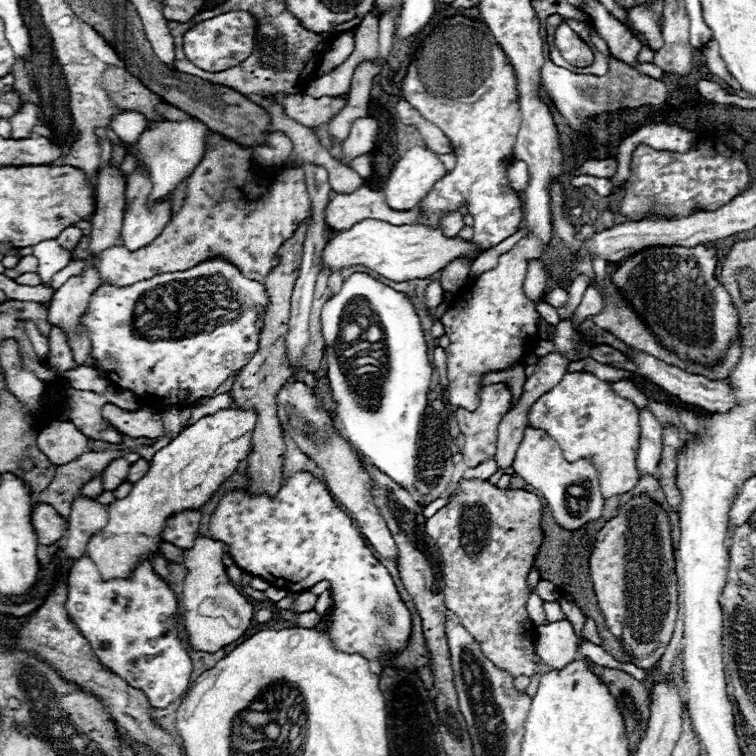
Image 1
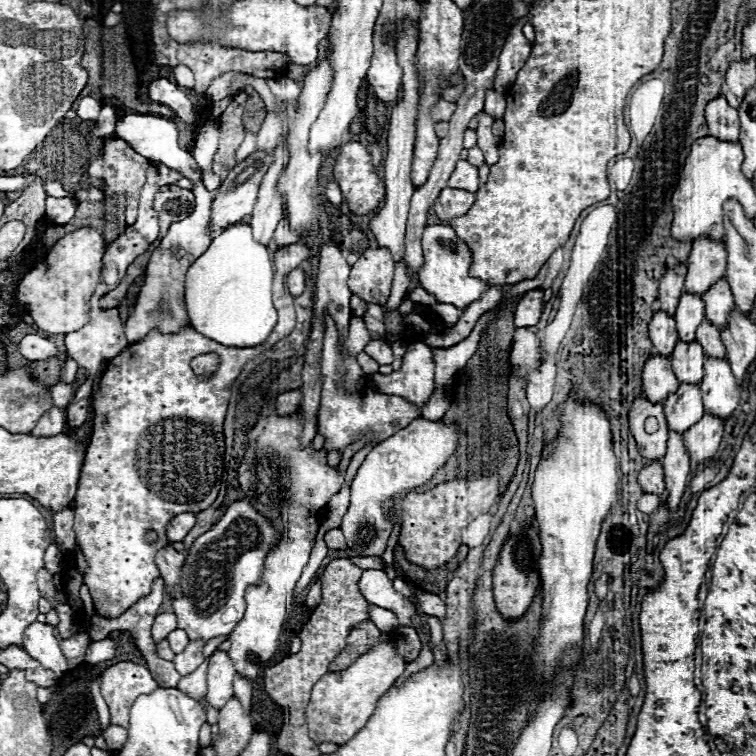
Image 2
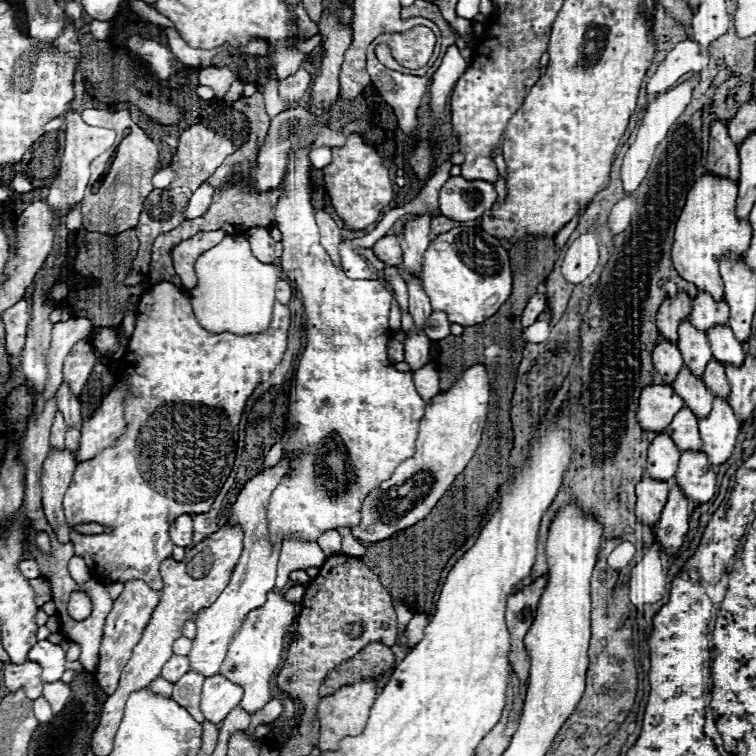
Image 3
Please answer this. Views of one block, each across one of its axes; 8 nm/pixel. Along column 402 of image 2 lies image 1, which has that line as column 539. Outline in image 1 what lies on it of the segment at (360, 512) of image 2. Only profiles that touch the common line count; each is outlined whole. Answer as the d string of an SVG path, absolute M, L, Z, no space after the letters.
M528 426L524 430L522 444L518 446L518 452L514 456L512 464L514 472L520 474L530 486L536 488L536 492L542 496L546 506L550 508L554 520L566 528L566 530L576 530L584 526L590 520L596 520L602 516L604 508L604 496L600 492L600 480L598 480L598 470L588 458L568 462L562 456L560 446L554 446L554 438L540 428Z

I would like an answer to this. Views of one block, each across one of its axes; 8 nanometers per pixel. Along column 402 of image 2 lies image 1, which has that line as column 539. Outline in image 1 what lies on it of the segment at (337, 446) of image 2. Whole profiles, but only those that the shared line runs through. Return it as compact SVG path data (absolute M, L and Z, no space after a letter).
M570 372L562 378L558 386L554 386L550 392L540 396L534 406L530 408L530 426L546 430L562 448L564 458L568 462L574 462L578 458L592 458L598 472L600 472L600 490L604 498L624 494L632 490L640 478L638 468L636 468L636 448L638 448L638 436L640 436L640 426L638 426L638 408L626 400L616 396L610 390L610 382L598 380L594 374L588 372Z

